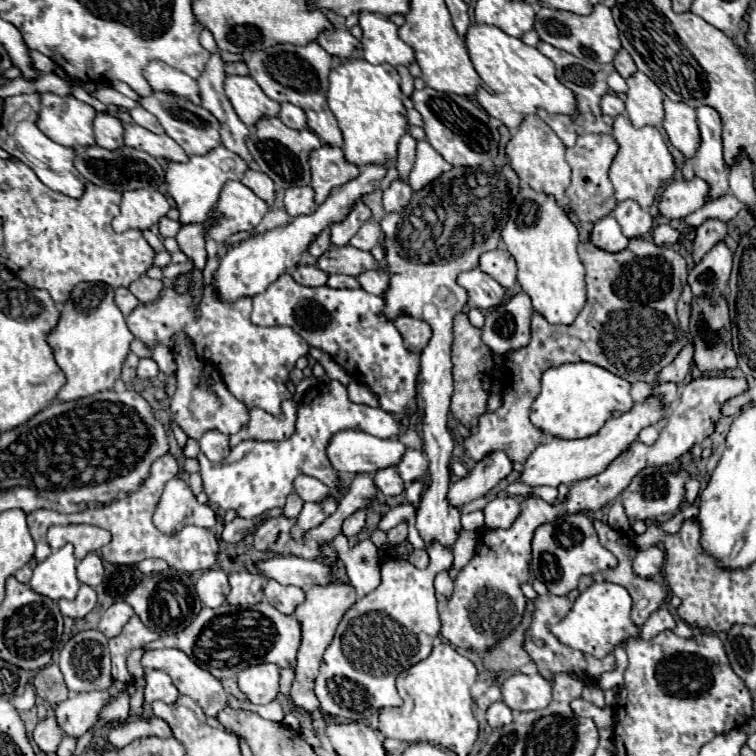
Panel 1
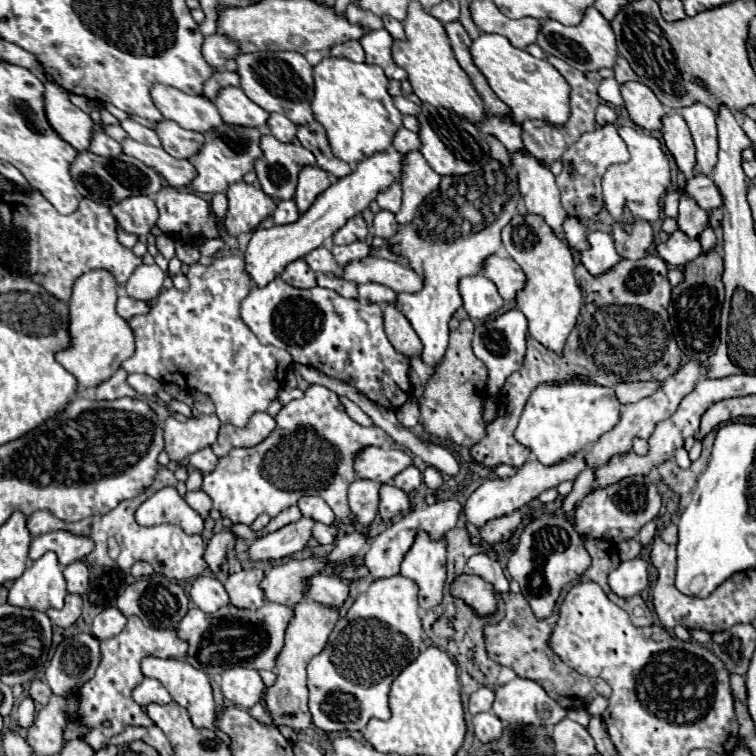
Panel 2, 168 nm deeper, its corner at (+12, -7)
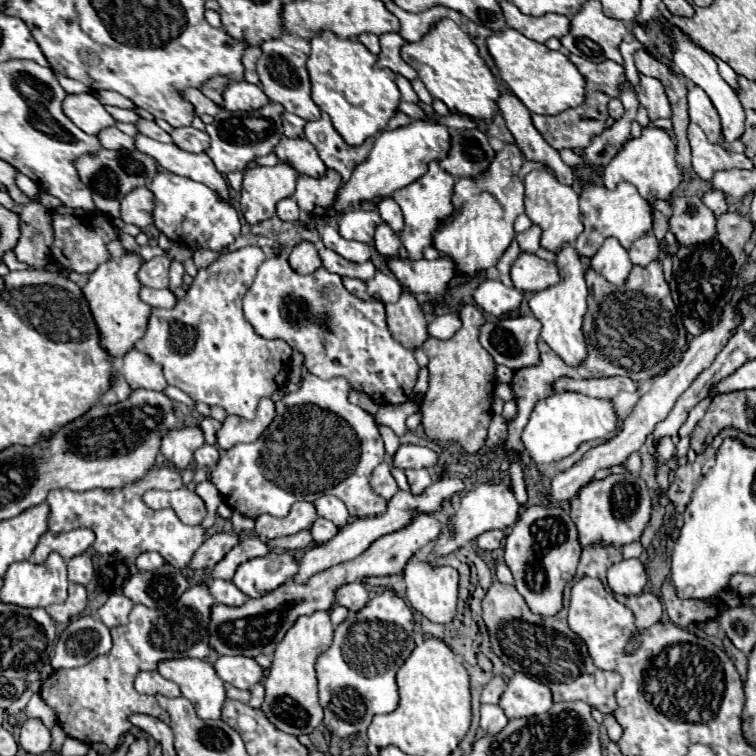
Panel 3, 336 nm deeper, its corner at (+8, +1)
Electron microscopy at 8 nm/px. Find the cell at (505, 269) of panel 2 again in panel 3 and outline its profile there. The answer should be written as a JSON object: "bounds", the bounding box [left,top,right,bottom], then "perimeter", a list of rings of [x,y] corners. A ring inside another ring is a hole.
{"bounds":[510,252,560,292],"perimeter":[[[524,252],[512,264],[510,276],[514,286],[524,292],[540,292],[560,282],[560,274],[554,262],[548,262]]]}

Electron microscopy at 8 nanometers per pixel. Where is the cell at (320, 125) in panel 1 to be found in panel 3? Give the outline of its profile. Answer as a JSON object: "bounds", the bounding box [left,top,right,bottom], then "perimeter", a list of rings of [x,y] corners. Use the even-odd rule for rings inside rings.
{"bounds":[304,112,374,182],"perimeter":[[[322,112],[320,120],[308,122],[304,132],[306,132],[306,138],[318,150],[324,164],[342,176],[342,182],[350,180],[354,168],[368,158],[372,144],[374,144],[374,140],[368,138],[360,146],[348,146],[344,138],[332,126],[332,120],[326,112]]]}

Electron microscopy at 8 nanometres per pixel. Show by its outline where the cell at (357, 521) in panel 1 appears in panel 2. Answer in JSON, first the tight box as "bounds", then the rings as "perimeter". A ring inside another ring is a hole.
{"bounds":[312,522,338,546],"perimeter":[[[316,522],[312,536],[314,536],[320,544],[324,544],[324,546],[326,546],[326,544],[332,544],[332,542],[336,540],[336,536],[338,536],[338,526],[336,526],[336,524],[320,524],[320,522]]]}

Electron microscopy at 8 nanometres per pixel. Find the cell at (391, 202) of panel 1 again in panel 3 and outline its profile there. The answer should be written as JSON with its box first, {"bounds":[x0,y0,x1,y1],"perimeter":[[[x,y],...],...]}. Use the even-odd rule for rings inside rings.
{"bounds":[374,224,400,262],"perimeter":[[[380,224],[380,226],[376,228],[374,248],[376,248],[376,252],[382,256],[382,260],[386,262],[386,260],[398,256],[398,250],[400,250],[400,238],[398,238],[398,234],[392,232],[390,226]]]}

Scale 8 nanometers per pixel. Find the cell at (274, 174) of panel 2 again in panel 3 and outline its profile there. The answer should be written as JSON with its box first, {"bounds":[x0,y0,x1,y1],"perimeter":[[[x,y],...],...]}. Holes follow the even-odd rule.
{"bounds":[276,138,326,178],"perimeter":[[[282,138],[276,146],[276,154],[282,162],[292,164],[300,174],[320,178],[326,172],[326,164],[306,138]]]}

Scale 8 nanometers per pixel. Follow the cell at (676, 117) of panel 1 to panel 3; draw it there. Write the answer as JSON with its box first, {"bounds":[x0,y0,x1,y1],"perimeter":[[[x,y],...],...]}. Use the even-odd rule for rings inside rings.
{"bounds":[688,124,752,182],"perimeter":[[[690,124],[688,128],[688,140],[692,148],[692,170],[706,182],[712,180],[714,172],[718,170],[752,170],[752,160],[746,158],[746,154],[734,154],[722,148],[720,144],[708,142],[704,136],[704,130],[698,124]]]}

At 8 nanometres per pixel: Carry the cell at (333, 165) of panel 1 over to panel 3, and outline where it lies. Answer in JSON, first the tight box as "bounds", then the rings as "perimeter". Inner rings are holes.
{"bounds":[294,170,340,214],"perimeter":[[[328,170],[322,178],[298,176],[294,200],[298,208],[306,214],[312,214],[314,208],[332,208],[332,200],[336,200],[336,192],[340,190],[340,174],[336,170]]]}

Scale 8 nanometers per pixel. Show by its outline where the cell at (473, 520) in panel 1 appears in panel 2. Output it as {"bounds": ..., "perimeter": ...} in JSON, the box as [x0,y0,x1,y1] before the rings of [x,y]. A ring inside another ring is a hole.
{"bounds":[464,454,588,528],"perimeter":[[[574,454],[568,460],[560,460],[560,462],[552,464],[552,466],[544,466],[538,460],[528,460],[524,466],[518,468],[518,472],[512,478],[506,478],[506,480],[490,478],[478,490],[474,490],[474,494],[466,500],[466,506],[464,506],[466,518],[474,526],[482,528],[484,522],[488,522],[488,520],[492,520],[496,516],[504,516],[504,514],[510,514],[510,512],[514,512],[518,508],[524,508],[530,500],[538,498],[544,490],[558,488],[558,484],[562,484],[566,480],[572,482],[586,468],[588,468],[588,464],[584,464],[582,454]]]}

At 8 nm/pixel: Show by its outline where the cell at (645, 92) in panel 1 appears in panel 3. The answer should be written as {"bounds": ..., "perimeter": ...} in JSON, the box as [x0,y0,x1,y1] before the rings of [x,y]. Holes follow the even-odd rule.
{"bounds":[634,76,670,120],"perimeter":[[[640,76],[640,84],[634,88],[638,94],[640,104],[648,110],[650,120],[658,120],[658,118],[670,118],[670,104],[664,92],[664,86],[660,84],[660,80],[652,78],[652,76]]]}

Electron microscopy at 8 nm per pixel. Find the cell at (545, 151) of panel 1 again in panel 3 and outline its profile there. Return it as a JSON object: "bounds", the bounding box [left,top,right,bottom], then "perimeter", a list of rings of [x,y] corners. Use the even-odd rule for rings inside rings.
{"bounds":[524,168,584,252],"perimeter":[[[544,168],[526,174],[524,184],[526,184],[526,196],[524,196],[526,216],[532,220],[532,224],[542,228],[542,238],[540,238],[542,248],[546,248],[550,252],[558,252],[564,244],[574,244],[578,234],[584,228],[580,222],[578,194],[574,192],[574,188],[560,184],[556,180],[556,176],[546,172]]]}

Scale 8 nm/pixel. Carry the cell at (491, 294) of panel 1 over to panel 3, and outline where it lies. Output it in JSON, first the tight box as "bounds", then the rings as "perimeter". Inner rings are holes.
{"bounds":[474,280,522,316],"perimeter":[[[484,280],[474,290],[474,300],[484,312],[492,316],[502,316],[520,308],[522,292],[504,286],[500,280]]]}

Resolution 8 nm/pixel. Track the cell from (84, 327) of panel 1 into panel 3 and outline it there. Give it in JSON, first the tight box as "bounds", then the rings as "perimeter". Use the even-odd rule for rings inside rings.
{"bounds":[82,252,150,358],"perimeter":[[[126,252],[120,258],[110,258],[108,262],[100,264],[92,274],[86,286],[82,288],[90,310],[94,314],[94,320],[100,328],[102,334],[102,346],[108,350],[110,356],[122,358],[146,332],[148,316],[150,316],[150,306],[140,300],[140,280],[138,280],[138,270],[142,266],[142,256],[138,252]]]}

